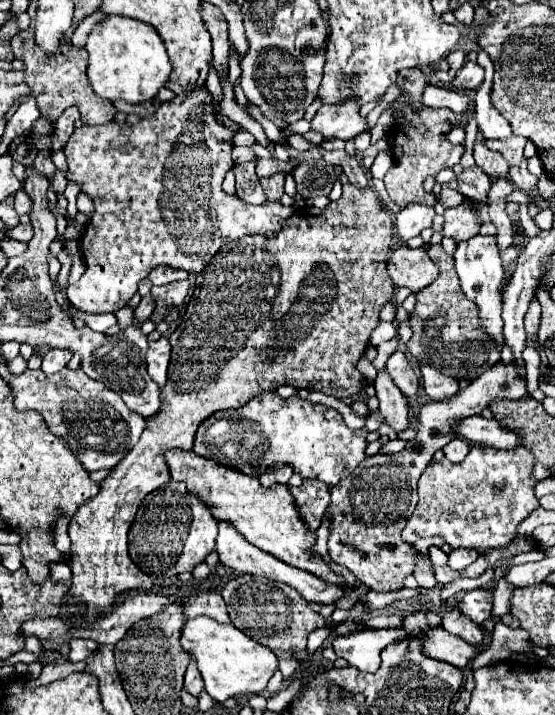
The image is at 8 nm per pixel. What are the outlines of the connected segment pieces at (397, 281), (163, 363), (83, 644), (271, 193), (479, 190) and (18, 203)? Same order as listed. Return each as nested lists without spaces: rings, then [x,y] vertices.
[[[396,248],[388,260],[388,276],[394,286],[406,286],[414,294],[430,286],[438,278],[438,266],[428,258],[426,248]]]
[[[160,338],[156,342],[148,344],[146,352],[146,366],[150,378],[162,388],[168,378],[168,364],[170,364],[170,342],[168,338]]]
[[[72,638],[68,642],[68,646],[70,646],[70,662],[80,662],[86,656],[90,656],[90,652],[94,652],[94,648],[98,648],[96,642],[82,640],[82,638]]]
[[[274,174],[270,178],[260,178],[260,184],[268,196],[268,200],[280,200],[284,194],[284,174]]]
[[[480,166],[464,168],[458,174],[456,180],[458,180],[458,188],[456,190],[462,196],[470,196],[478,204],[486,204],[486,192],[490,188],[490,178],[484,174],[484,170]]]
[[[20,190],[20,192],[14,196],[14,208],[16,208],[18,214],[30,214],[30,210],[32,210],[32,200],[30,200],[30,196],[28,196],[24,190]]]

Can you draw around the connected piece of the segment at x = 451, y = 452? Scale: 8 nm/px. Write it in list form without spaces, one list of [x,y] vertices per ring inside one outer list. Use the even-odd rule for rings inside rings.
[[[454,438],[450,444],[446,444],[446,448],[442,448],[442,452],[446,454],[446,458],[450,462],[462,462],[466,458],[468,450],[470,450],[470,444],[464,442],[462,438]]]

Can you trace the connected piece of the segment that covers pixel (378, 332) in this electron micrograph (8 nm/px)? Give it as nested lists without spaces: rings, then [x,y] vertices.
[[[380,322],[378,328],[372,332],[372,338],[370,338],[370,344],[372,346],[380,346],[382,342],[388,342],[396,336],[396,326],[392,322]]]

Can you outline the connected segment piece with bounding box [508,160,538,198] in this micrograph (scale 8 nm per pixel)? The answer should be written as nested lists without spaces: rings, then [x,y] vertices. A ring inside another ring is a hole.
[[[522,160],[518,166],[510,166],[508,168],[508,180],[512,180],[512,184],[520,190],[524,190],[526,194],[530,194],[534,198],[536,194],[536,182],[538,178],[532,176],[526,168],[526,160]]]

